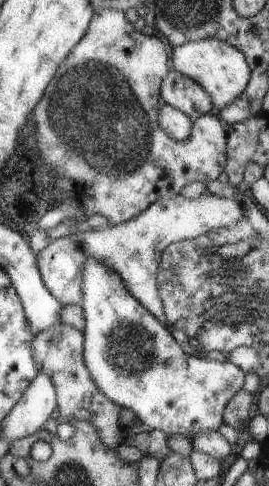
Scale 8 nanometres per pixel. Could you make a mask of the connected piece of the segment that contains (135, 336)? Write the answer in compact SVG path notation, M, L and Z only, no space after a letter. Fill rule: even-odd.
M97 258L87 262L83 276L86 293L80 306L87 316L84 332L86 362L107 398L121 407L133 410L147 430L161 430L167 437L182 435L191 442L197 434L203 434L203 430L218 430L226 422L224 413L227 404L243 390L246 373L230 361L221 363L189 356L179 342L175 343L171 330L127 290L121 276L111 272Z

